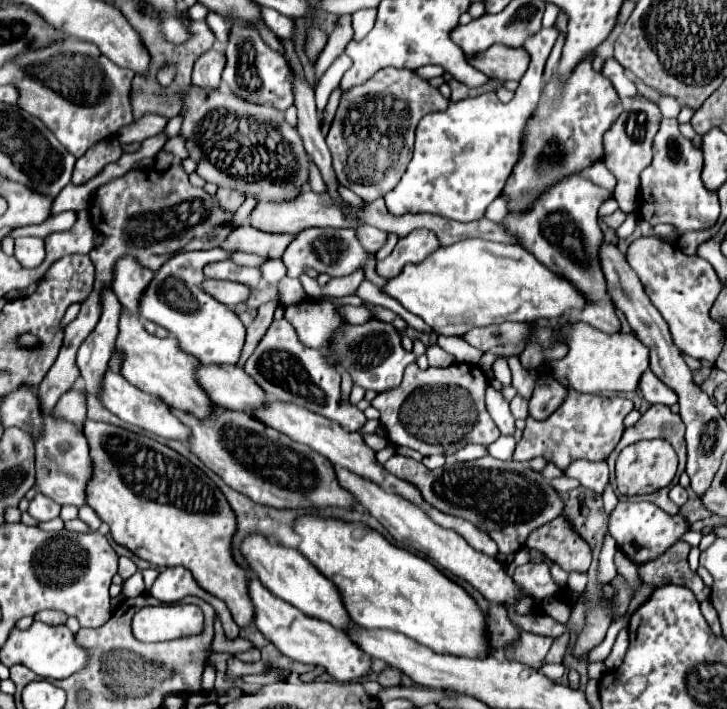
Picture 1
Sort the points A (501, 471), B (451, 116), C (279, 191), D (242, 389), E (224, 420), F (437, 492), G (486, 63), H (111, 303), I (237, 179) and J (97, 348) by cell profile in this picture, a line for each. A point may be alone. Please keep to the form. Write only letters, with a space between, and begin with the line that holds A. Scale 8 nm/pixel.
A F
B
C I
D
E
G
H J

